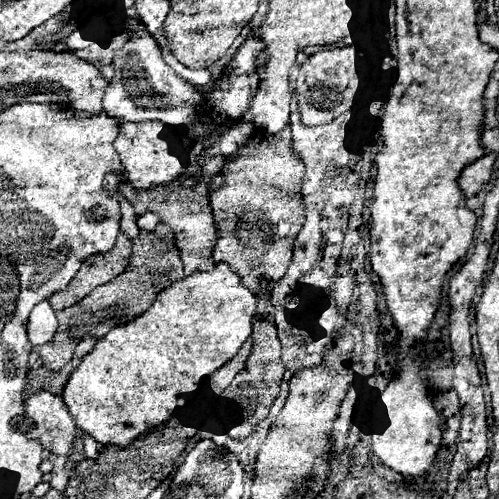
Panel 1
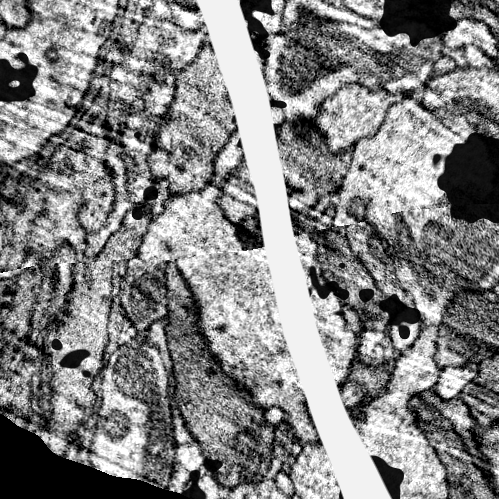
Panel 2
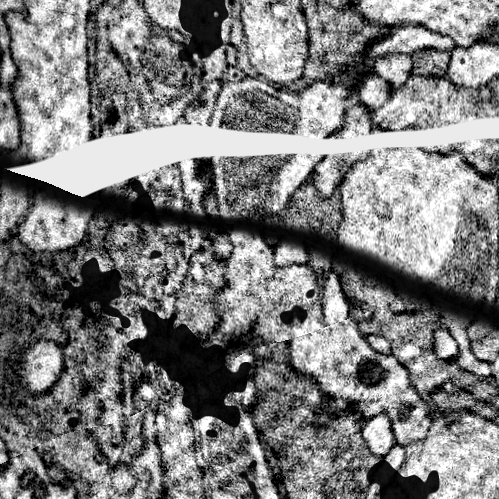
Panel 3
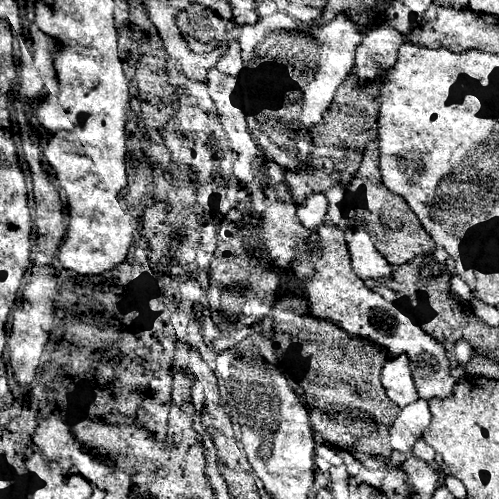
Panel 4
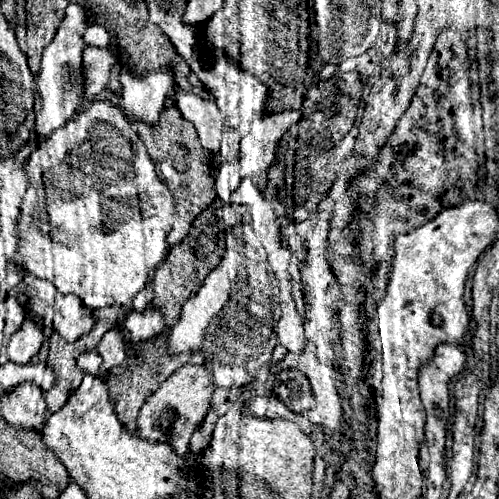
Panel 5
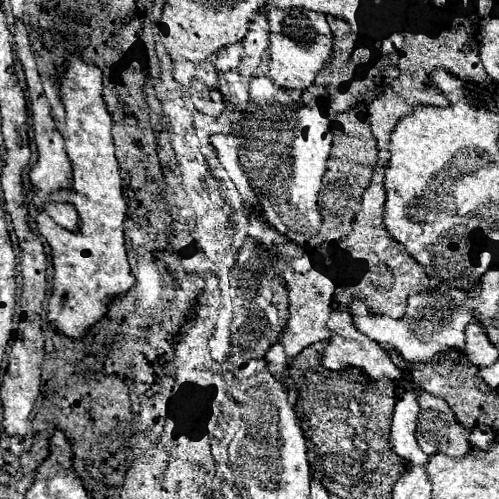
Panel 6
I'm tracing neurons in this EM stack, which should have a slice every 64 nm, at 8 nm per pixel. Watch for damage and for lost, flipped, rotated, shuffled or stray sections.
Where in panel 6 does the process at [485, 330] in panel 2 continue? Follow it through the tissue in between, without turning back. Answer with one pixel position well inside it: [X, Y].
[479, 349]

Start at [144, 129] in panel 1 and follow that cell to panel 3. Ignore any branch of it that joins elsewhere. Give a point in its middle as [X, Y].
[327, 175]

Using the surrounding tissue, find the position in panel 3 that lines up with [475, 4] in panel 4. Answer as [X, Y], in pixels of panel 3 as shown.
[454, 72]

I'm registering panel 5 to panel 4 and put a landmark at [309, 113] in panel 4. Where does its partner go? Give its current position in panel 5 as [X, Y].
[227, 282]

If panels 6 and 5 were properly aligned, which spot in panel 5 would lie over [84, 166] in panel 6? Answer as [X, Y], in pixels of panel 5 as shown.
[406, 358]

